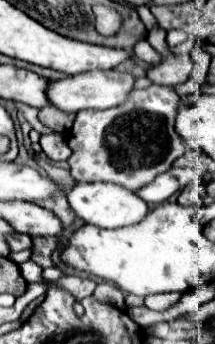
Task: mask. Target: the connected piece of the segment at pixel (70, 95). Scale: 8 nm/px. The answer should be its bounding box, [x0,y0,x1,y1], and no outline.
[48,70,134,112]

